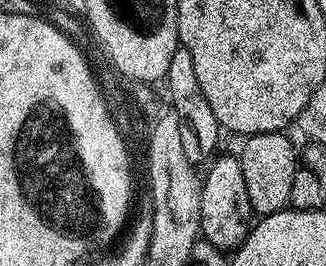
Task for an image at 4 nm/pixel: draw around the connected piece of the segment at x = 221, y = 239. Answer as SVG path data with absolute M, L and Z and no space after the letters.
M220 156L209 161L210 169L207 170L206 176L204 172L201 177L200 236L218 249L237 250L246 241L246 235L252 227L248 186L244 186L244 170L240 170L238 156Z

